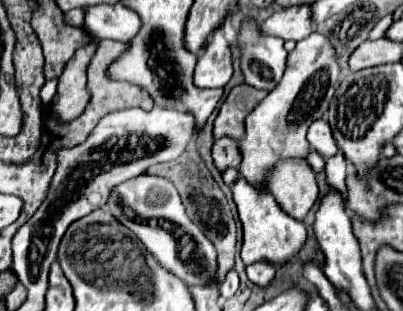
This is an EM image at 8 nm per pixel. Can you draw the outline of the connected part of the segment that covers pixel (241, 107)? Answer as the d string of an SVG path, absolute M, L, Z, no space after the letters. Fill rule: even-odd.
M248 84L234 86L222 102L218 118L214 120L214 138L218 140L222 136L232 136L236 140L242 140L246 116L266 98L266 94L268 92L252 88Z

